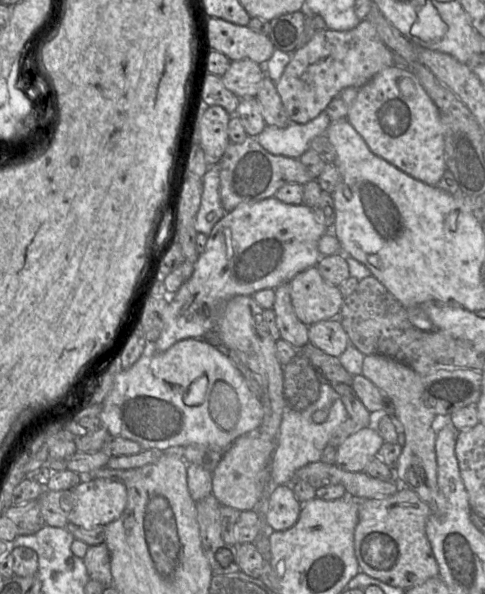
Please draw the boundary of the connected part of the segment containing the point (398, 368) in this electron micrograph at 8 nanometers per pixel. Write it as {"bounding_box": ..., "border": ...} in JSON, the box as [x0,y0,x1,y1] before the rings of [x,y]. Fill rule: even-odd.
{"bounding_box":[362,354,438,505],"border":[[[382,354],[364,356],[362,374],[389,397],[394,405],[393,416],[404,427],[405,442],[394,469],[395,480],[401,487],[411,489],[423,502],[431,505],[438,494],[436,433],[432,428],[436,415],[424,402],[422,378],[408,365]]]}

